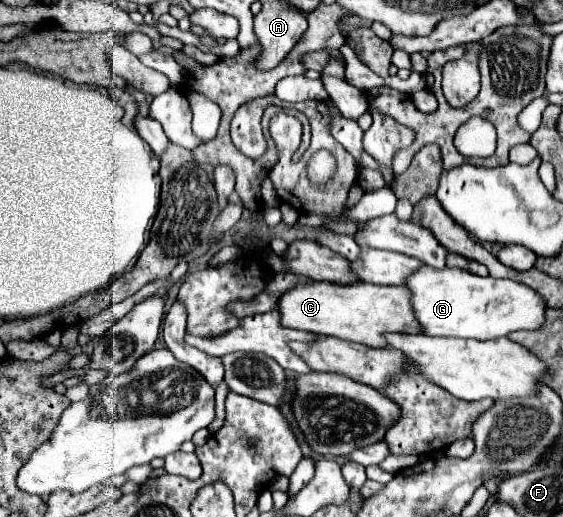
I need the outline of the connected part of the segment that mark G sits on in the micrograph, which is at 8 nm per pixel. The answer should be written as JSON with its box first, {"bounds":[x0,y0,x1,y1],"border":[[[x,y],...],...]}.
{"bounds":[407,266,547,340],"border":[[[421,266],[413,276],[407,280],[407,288],[411,290],[413,310],[417,320],[423,326],[423,332],[429,336],[455,336],[455,338],[473,338],[473,340],[493,340],[501,336],[509,336],[517,330],[537,330],[545,324],[545,310],[547,304],[537,296],[537,292],[521,282],[515,280],[497,280],[497,278],[481,278],[461,268],[429,268]]]}

